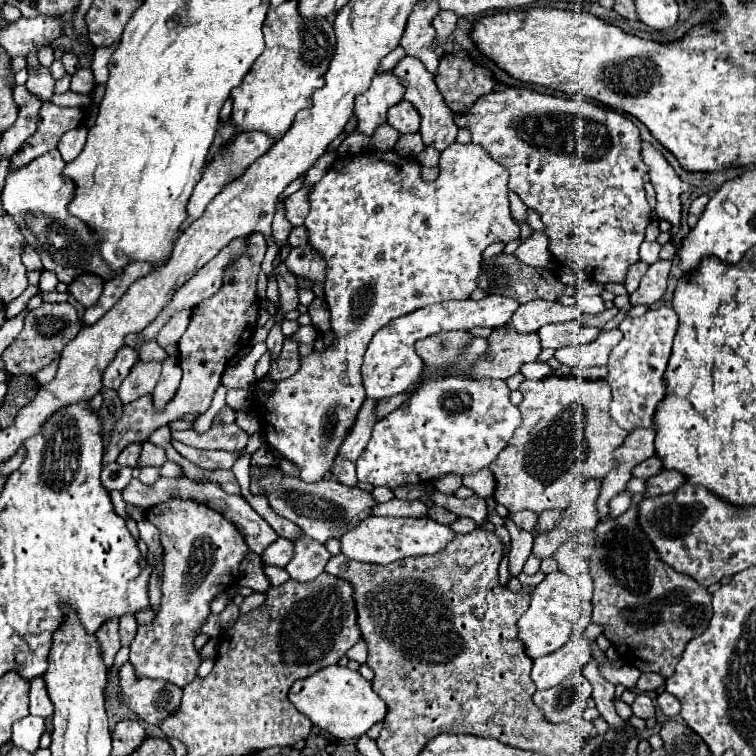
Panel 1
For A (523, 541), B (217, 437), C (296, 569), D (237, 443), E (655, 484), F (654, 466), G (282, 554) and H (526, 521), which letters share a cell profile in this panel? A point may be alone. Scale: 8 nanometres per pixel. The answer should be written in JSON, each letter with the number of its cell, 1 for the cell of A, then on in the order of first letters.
{"A":1,"B":2,"C":3,"D":2,"E":4,"F":5,"G":6,"H":7}

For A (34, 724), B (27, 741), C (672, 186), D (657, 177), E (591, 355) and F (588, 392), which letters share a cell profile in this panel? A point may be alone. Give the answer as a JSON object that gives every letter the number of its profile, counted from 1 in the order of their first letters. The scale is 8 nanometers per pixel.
{"A":1,"B":1,"C":2,"D":2,"E":3,"F":4}

